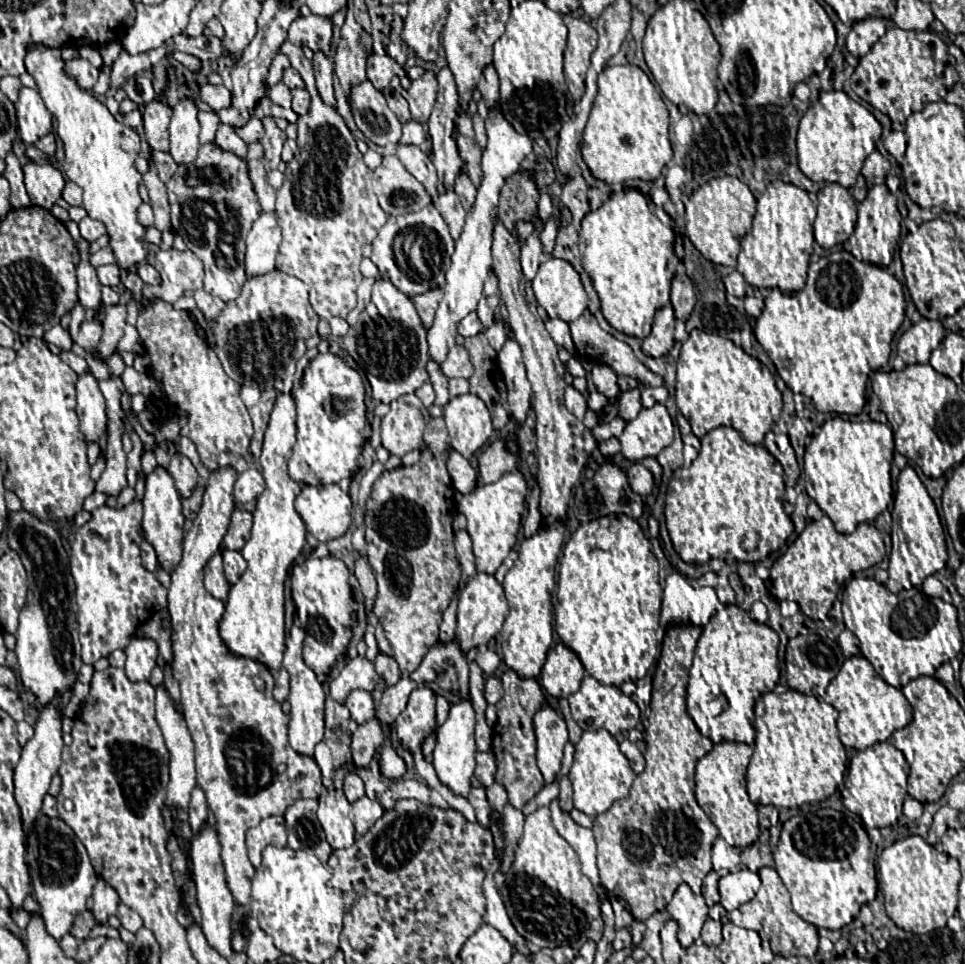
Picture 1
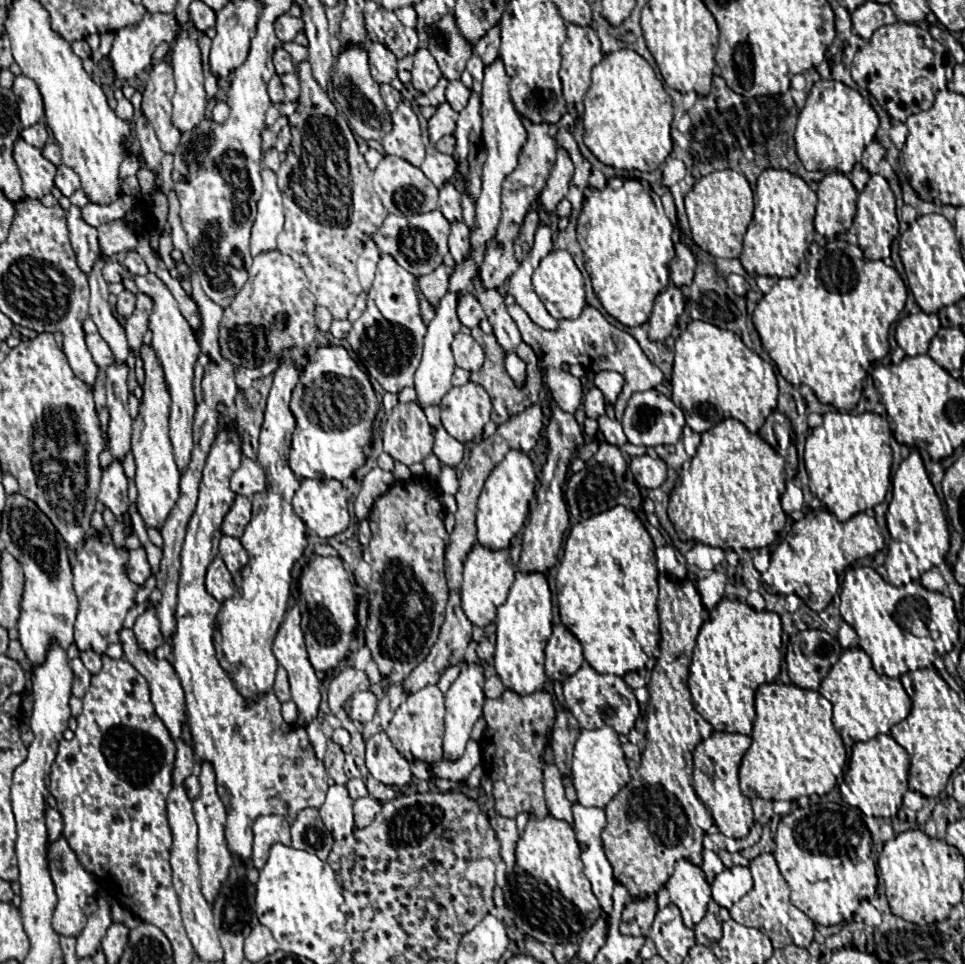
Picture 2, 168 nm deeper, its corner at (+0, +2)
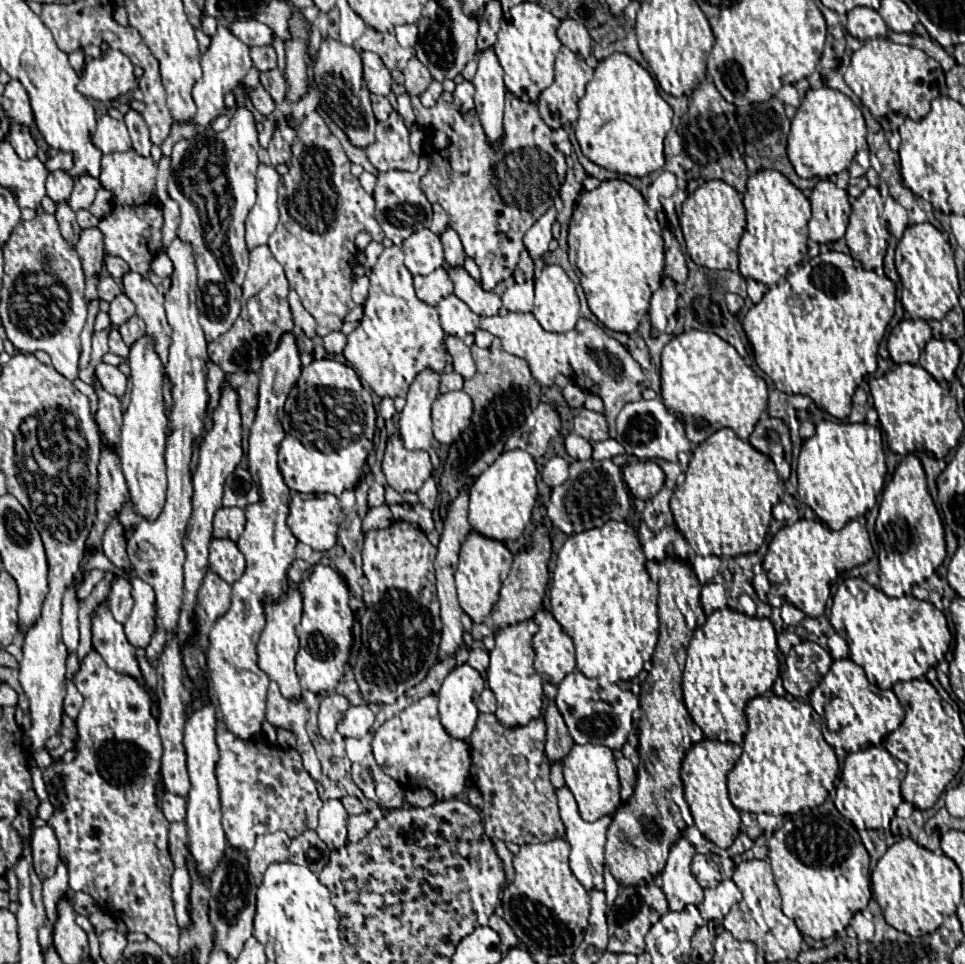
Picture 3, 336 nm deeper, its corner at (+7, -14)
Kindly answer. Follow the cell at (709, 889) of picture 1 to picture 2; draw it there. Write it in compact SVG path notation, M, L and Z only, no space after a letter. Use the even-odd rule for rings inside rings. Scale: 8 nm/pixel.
M704 850L704 852L702 852L702 860L704 860L704 862L702 862L702 870L704 870L708 882L712 882L712 880L716 878L716 874L720 874L720 872L724 870L724 864L722 864L720 856L714 854L712 850Z

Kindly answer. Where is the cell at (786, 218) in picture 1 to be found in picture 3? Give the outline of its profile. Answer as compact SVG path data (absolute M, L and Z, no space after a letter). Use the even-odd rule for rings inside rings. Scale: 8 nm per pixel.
M761 170L749 178L743 204L747 210L747 226L739 242L739 272L745 278L773 286L807 254L807 222L811 218L809 200L781 172Z

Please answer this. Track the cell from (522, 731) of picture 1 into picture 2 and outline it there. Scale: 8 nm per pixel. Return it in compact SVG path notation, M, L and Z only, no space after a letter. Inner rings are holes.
M506 690L498 700L486 700L484 720L486 730L480 740L482 764L488 778L494 784L494 808L504 818L516 818L520 812L528 812L534 818L550 816L544 800L544 762L542 754L548 746L548 730L552 728L556 710L548 692L534 692L530 696L518 696Z

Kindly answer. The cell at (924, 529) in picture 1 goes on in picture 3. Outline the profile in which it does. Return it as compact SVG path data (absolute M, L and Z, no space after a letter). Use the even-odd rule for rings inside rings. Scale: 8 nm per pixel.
M909 454L895 470L891 482L883 490L877 516L877 536L883 544L879 561L879 588L891 598L911 594L912 587L935 574L945 560L945 532L933 498L927 490L927 480L921 462Z

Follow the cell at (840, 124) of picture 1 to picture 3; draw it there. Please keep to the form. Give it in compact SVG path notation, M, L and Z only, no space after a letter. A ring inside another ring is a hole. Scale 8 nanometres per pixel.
M833 88L809 90L791 120L791 132L787 142L787 156L801 178L831 180L839 172L847 170L855 154L867 148L867 128L859 106L855 106L845 94Z

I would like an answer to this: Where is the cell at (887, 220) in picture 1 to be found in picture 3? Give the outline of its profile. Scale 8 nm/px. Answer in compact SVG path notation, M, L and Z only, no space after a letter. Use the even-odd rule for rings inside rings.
M869 186L865 188L865 192L855 198L851 202L851 216L849 216L849 226L845 233L845 242L849 247L851 256L855 260L859 260L863 264L865 270L879 270L883 268L883 256L887 250L887 238L889 238L889 230L887 230L887 222L881 216L881 204L875 200L881 198L879 190Z

